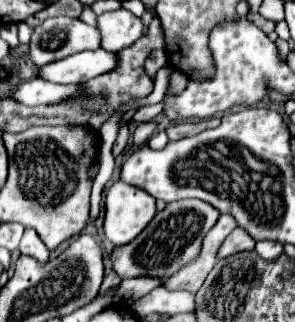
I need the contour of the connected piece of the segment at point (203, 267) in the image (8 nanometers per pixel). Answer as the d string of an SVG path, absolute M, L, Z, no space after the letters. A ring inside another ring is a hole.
M224 214L218 218L214 228L206 234L202 242L202 250L196 256L196 260L188 262L184 268L180 268L176 274L172 274L166 282L166 290L188 290L188 292L198 292L200 286L204 284L206 276L218 262L218 250L224 242L224 238L236 228L238 224L232 220L232 216Z

